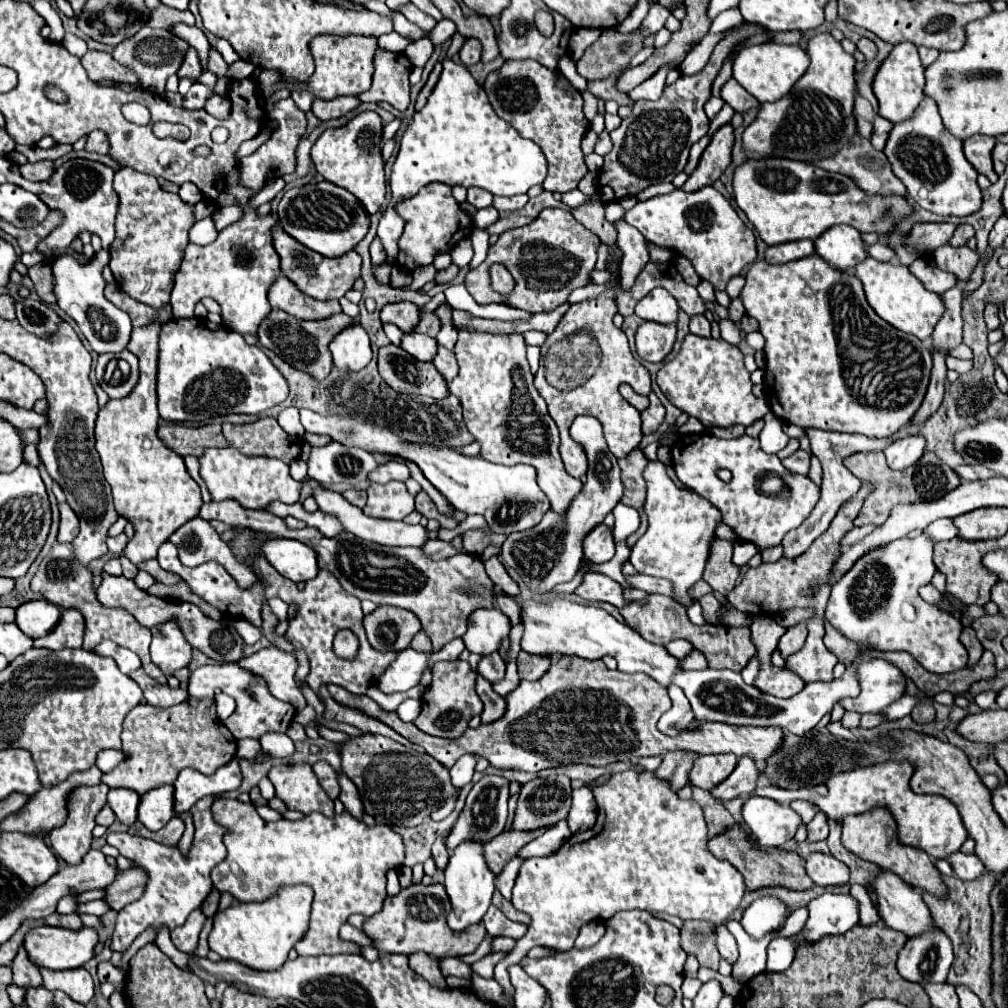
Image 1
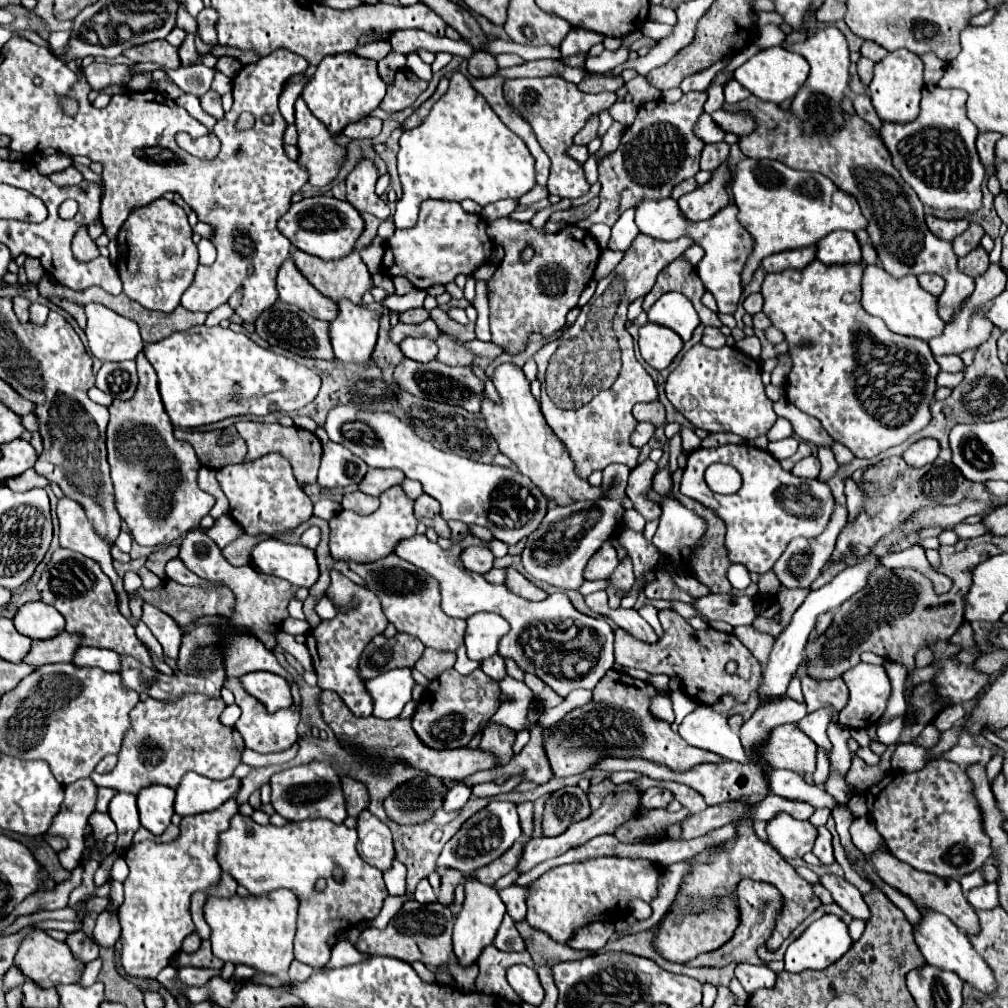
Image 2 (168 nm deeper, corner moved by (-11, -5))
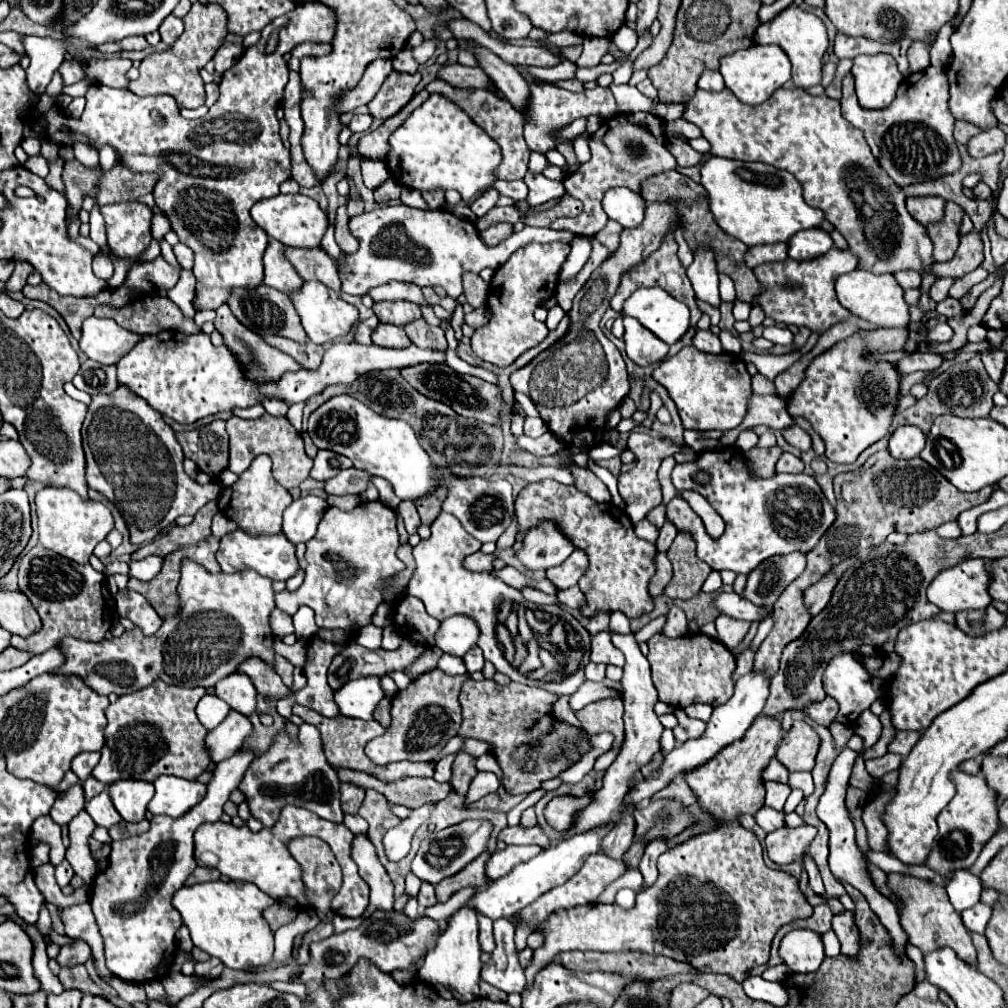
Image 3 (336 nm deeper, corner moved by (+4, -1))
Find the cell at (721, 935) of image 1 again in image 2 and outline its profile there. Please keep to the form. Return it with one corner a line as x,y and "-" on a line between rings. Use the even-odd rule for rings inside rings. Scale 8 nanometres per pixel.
740,962
740,966
736,966
734,974
748,994
752,994
760,988
772,988
774,980
776,980
776,972
772,972
770,968
754,966
754,964
746,964
746,962

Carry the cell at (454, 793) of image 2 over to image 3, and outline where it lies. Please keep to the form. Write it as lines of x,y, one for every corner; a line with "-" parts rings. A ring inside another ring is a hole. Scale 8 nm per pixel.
435,804
413,810
401,824
389,828
383,834
383,846
385,846
385,854
387,854
389,862
399,862
401,858
405,858
409,854
411,840
413,840
417,828
429,818
433,808
435,808

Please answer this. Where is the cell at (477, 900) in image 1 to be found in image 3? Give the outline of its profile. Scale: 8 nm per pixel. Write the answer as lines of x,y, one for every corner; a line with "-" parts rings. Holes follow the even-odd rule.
471,906
459,908
447,922
447,930
439,936
437,946
425,956
419,968
419,978
427,982
439,982
451,990
453,998
461,1004
471,1002
479,996
481,980
481,948
477,942
477,912

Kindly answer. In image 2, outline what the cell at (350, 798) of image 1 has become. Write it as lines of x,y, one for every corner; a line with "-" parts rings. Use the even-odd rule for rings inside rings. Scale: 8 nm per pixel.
364,808
358,816
356,832
360,838
360,856
380,868
386,870
392,866
392,856
394,856
394,846
392,846
392,834
386,824
382,824
368,808

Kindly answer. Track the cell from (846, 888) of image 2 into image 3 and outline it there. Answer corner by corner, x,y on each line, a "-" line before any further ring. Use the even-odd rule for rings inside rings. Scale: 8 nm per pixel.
841,912
839,916
833,916
833,932
837,934
841,942
841,954
847,958
857,958
859,954
859,930
853,922
851,912

